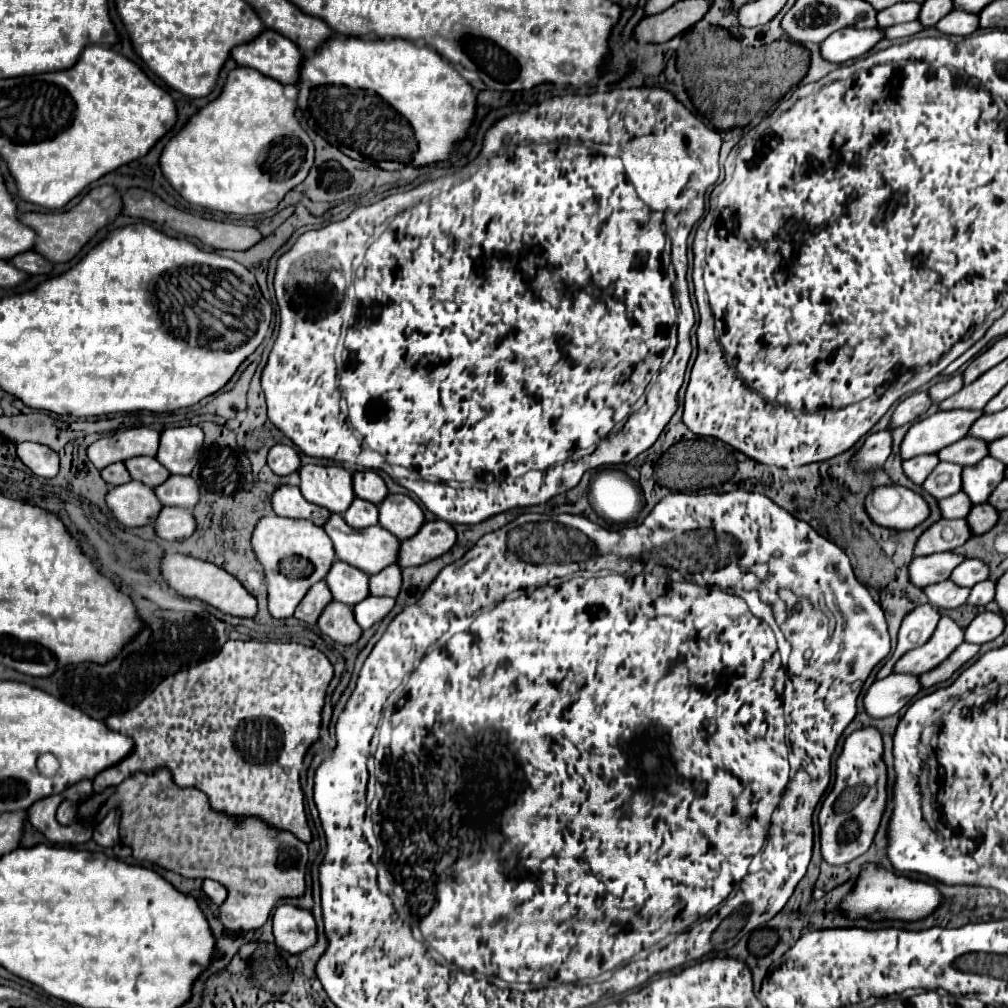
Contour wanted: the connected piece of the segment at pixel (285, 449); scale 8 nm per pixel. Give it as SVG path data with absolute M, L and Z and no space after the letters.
M275 445L271 451L269 451L269 457L267 457L267 465L271 467L271 471L279 477L285 477L285 475L291 475L295 473L299 467L301 467L301 461L299 461L299 453L289 447L289 445Z

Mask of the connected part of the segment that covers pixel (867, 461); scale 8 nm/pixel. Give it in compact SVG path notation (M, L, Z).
M891 427L873 433L867 437L867 441L863 443L863 447L855 453L853 457L853 467L855 469L863 469L869 471L873 467L881 467L887 457L891 455L891 445L893 445L893 435L891 435Z

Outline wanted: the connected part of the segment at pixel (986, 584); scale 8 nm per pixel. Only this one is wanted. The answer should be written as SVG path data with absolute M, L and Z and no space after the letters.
M981 581L971 589L969 603L971 605L987 605L995 599L995 583L993 581Z

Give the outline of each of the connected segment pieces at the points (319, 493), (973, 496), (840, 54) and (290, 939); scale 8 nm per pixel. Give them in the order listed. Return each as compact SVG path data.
M303 465L299 475L303 497L337 515L343 515L355 499L353 475L341 465Z
M989 455L983 461L979 461L979 465L963 469L963 491L969 495L973 505L985 503L1003 477L1005 465Z
M841 29L833 35L829 35L821 43L821 55L823 59L831 63L847 63L851 59L857 59L865 55L869 49L873 49L885 35L881 29Z
M279 905L273 915L273 935L277 947L289 955L299 955L317 941L315 919L311 911L293 905Z

